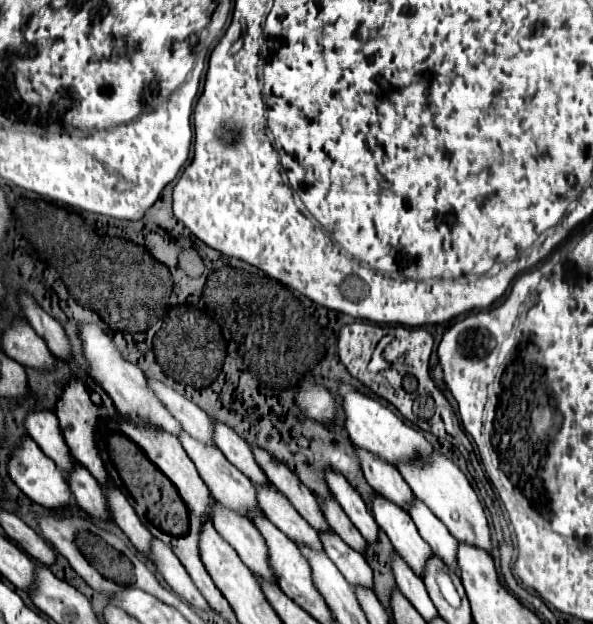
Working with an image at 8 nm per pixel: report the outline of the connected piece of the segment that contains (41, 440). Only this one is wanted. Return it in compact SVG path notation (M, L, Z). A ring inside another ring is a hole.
M49 409L29 411L25 417L25 429L29 437L41 447L41 451L47 457L51 457L57 467L61 467L61 471L69 469L69 461L73 461L73 457L65 445L59 421L53 415L53 411Z

